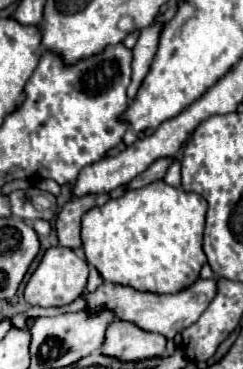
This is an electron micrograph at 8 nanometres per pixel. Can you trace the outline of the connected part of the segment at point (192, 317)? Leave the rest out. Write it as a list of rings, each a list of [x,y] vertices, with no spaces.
[[[200,278],[192,286],[180,290],[180,292],[174,292],[174,294],[134,292],[132,288],[122,288],[118,284],[104,282],[102,286],[98,286],[96,292],[88,294],[88,310],[96,312],[102,306],[108,306],[122,320],[132,320],[132,322],[136,322],[140,328],[144,328],[148,332],[158,332],[158,334],[162,334],[166,338],[174,338],[176,332],[182,332],[184,328],[188,328],[190,324],[194,324],[200,318],[200,314],[208,308],[210,300],[214,300],[216,294],[218,294],[216,278],[206,278],[206,280]]]

